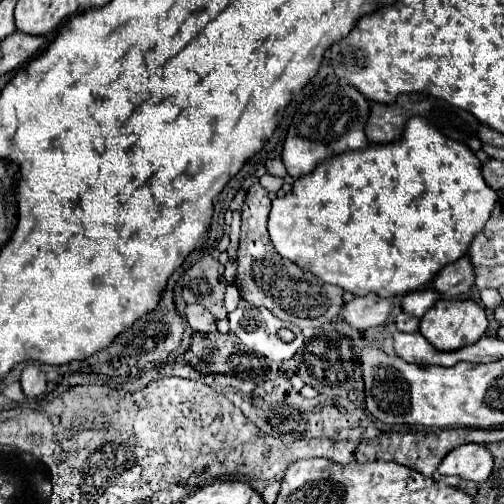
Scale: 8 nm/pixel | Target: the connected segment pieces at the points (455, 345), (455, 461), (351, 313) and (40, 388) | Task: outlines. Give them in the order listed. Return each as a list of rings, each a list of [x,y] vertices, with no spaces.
[[[440,300],[432,310],[428,310],[426,316],[420,320],[420,334],[438,350],[452,352],[460,350],[464,346],[470,346],[472,342],[478,342],[488,328],[486,312],[482,306],[474,304],[472,300],[466,302],[452,302],[452,300]]]
[[[462,444],[454,448],[438,466],[442,476],[462,476],[466,480],[484,482],[494,468],[494,456],[484,444]]]
[[[368,294],[344,304],[340,316],[344,318],[346,324],[358,330],[366,330],[372,326],[382,326],[390,316],[392,308],[394,308],[394,298],[386,300],[376,294]]]
[[[30,364],[24,368],[22,378],[20,378],[22,390],[28,398],[34,398],[46,390],[46,374],[38,364]]]

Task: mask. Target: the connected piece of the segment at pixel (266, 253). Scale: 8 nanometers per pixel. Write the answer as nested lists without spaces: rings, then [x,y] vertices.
[[[254,184],[248,194],[242,208],[242,232],[240,232],[240,246],[238,246],[238,276],[236,286],[240,290],[240,296],[246,298],[250,304],[264,306],[270,312],[274,312],[278,318],[292,318],[292,324],[296,324],[300,330],[304,328],[318,328],[332,318],[338,316],[344,290],[332,284],[322,282],[310,272],[300,270],[294,262],[282,260],[280,254],[274,250],[266,222],[270,214],[270,198],[268,192]]]

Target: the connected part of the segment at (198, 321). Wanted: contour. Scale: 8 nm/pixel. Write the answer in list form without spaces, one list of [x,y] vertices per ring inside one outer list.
[[[188,304],[186,306],[186,318],[188,318],[188,324],[196,330],[196,332],[214,332],[216,330],[216,316],[200,306],[200,304]]]

